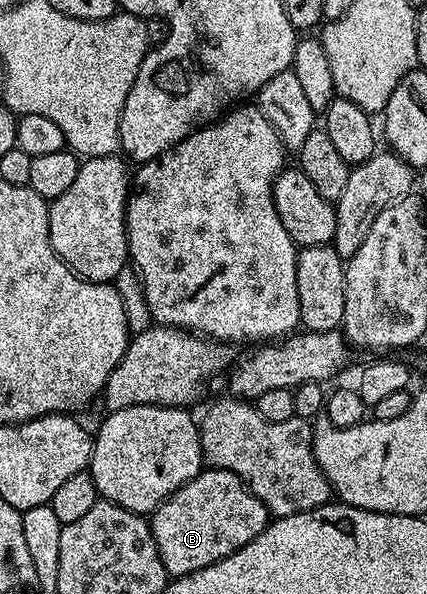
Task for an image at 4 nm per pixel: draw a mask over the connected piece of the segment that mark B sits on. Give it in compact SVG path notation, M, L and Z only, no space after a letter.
M207 467L154 509L149 521L166 575L177 578L204 570L204 566L212 566L248 546L266 529L268 513L264 502L250 493L240 477L223 468Z

